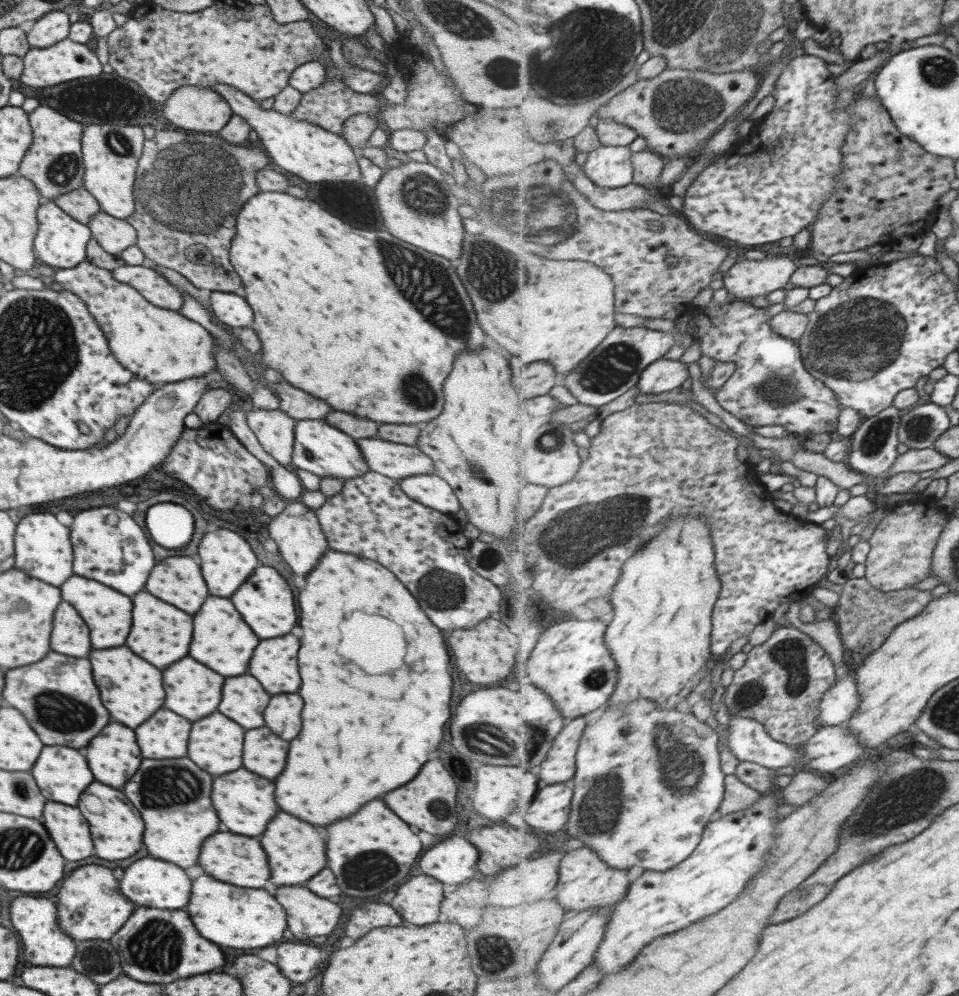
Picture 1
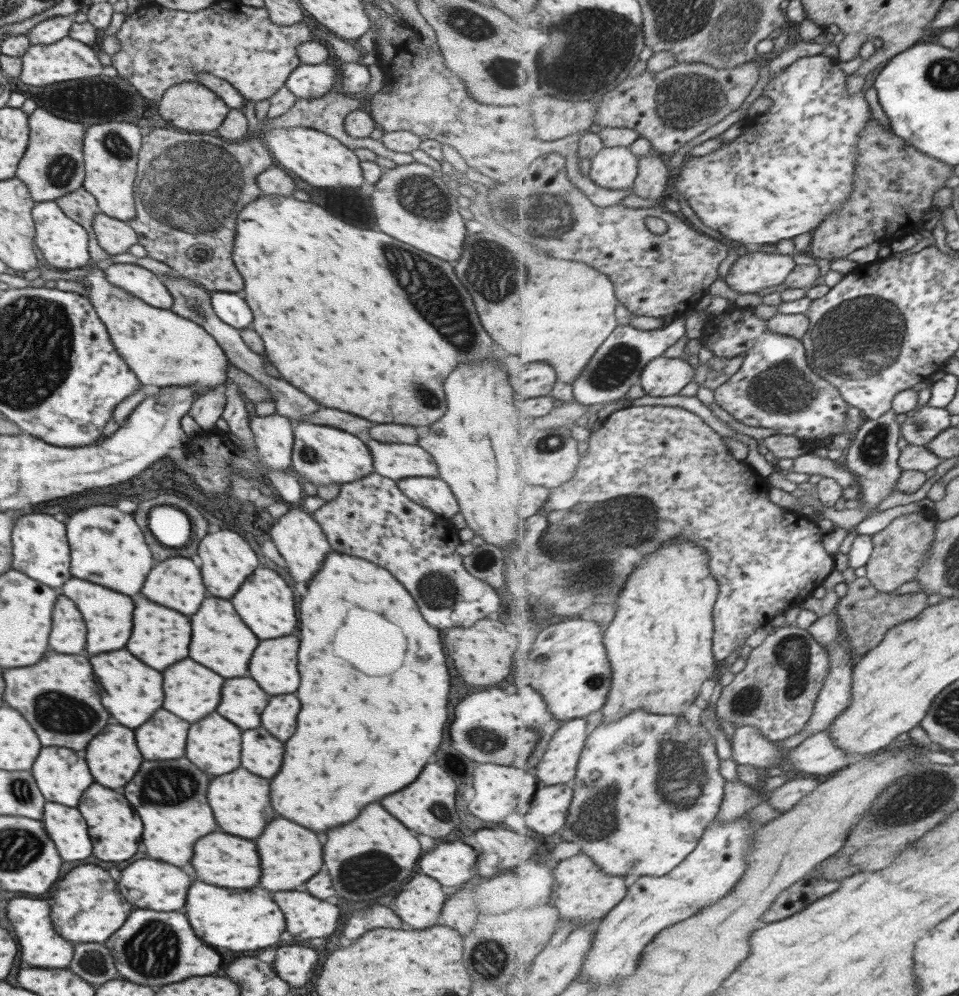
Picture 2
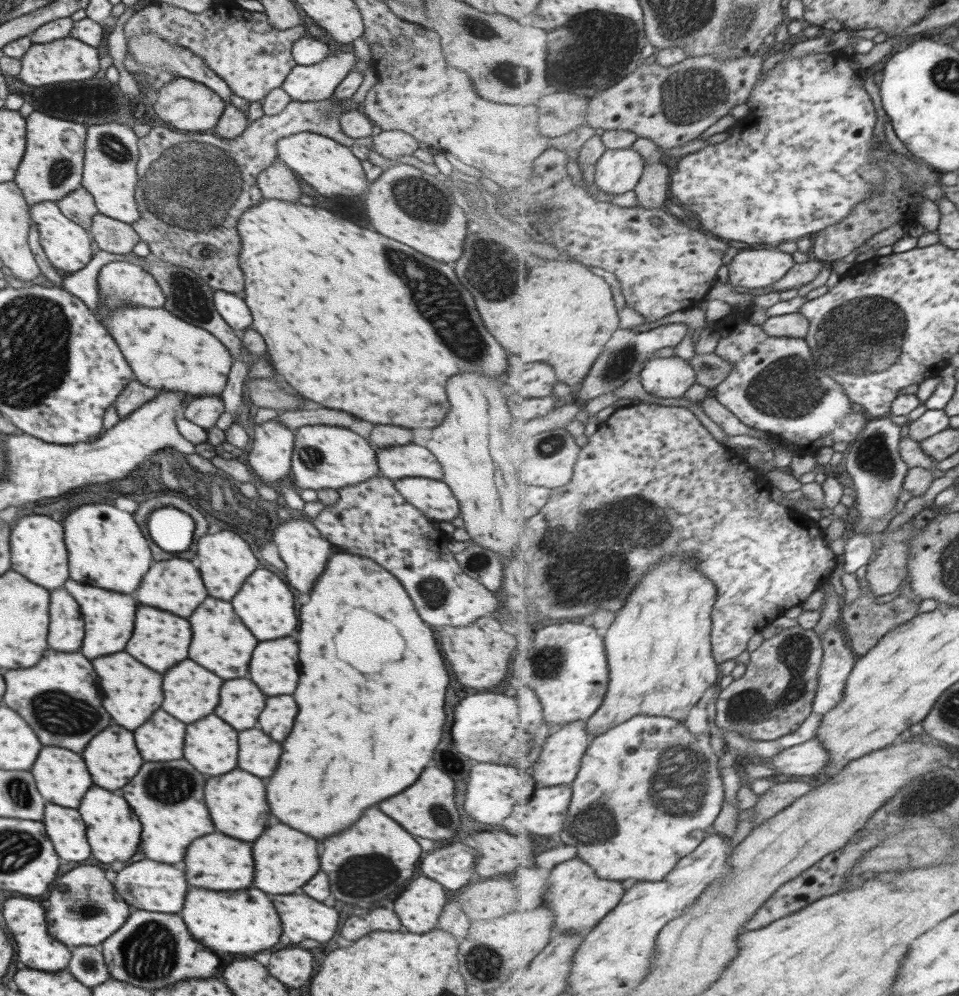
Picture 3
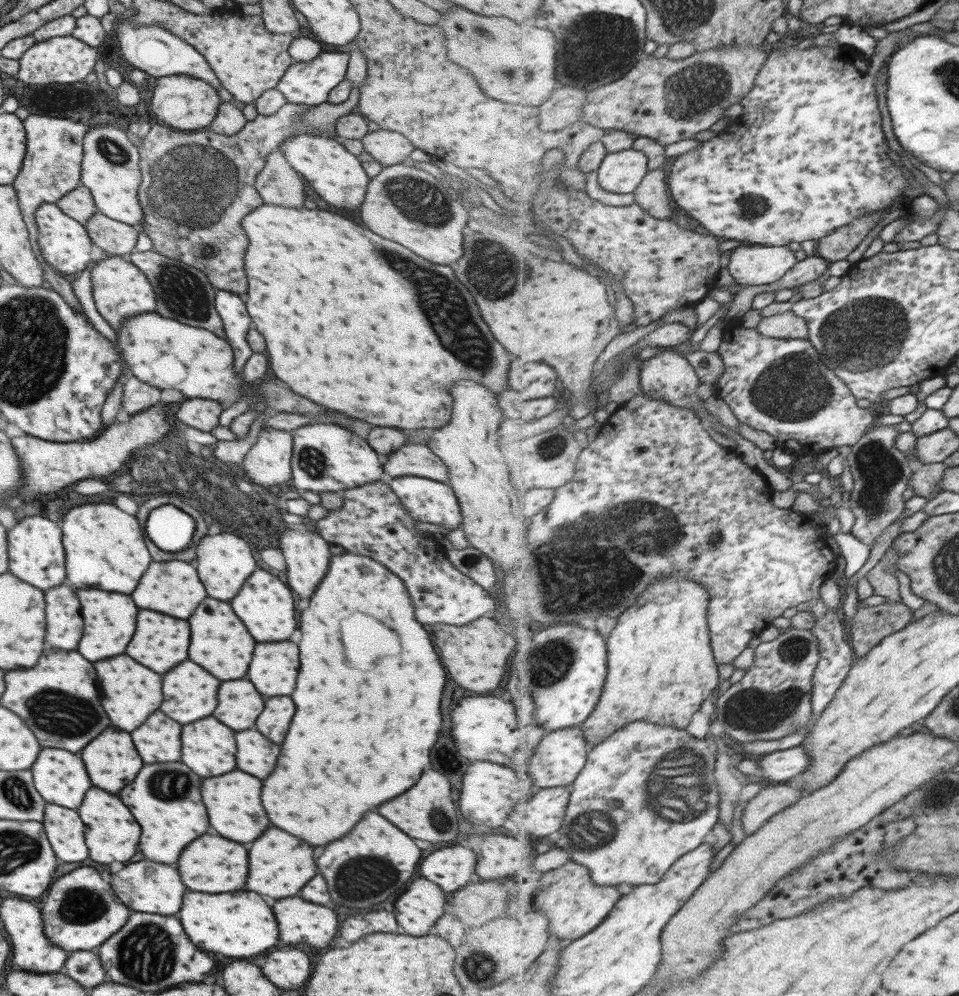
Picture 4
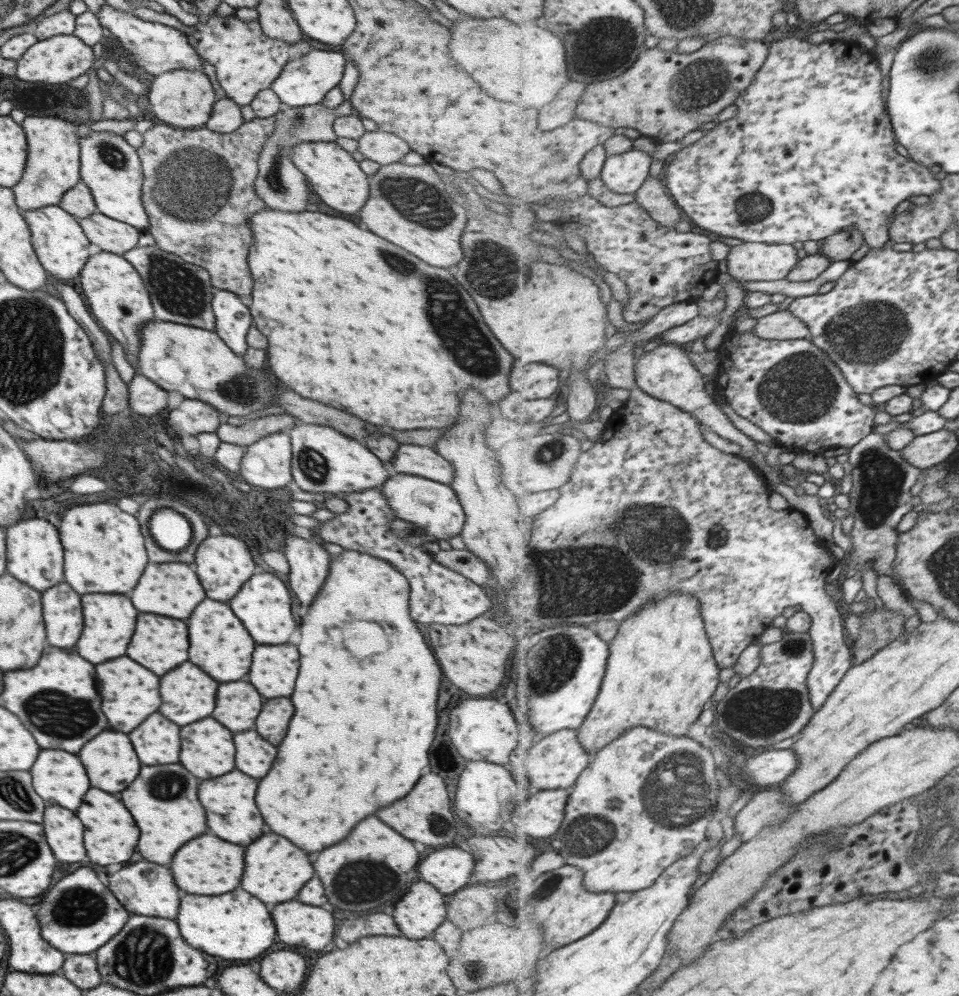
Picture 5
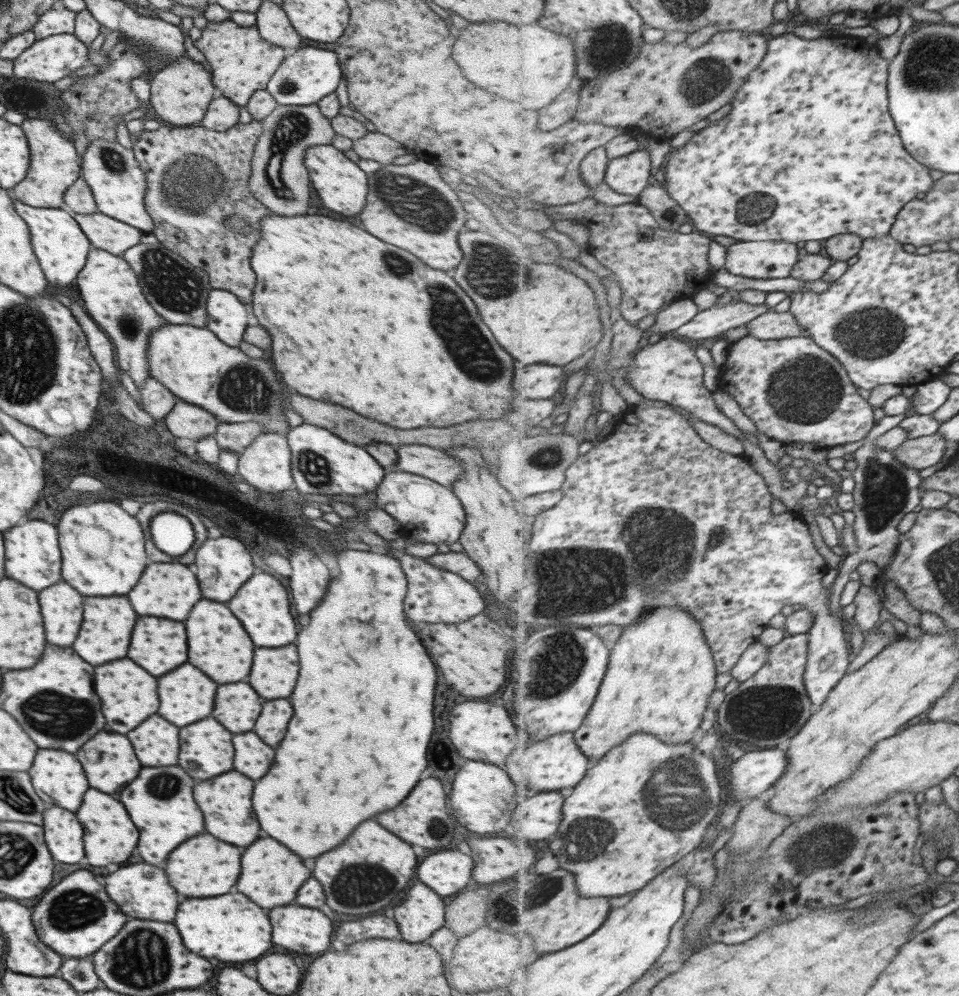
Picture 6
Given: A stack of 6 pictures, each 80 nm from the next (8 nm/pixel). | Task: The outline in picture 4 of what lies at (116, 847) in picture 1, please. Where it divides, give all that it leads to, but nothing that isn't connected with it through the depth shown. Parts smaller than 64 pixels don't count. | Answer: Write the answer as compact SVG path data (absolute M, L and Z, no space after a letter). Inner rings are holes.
M89 788L81 806L77 808L77 814L85 824L85 844L89 848L89 858L93 862L99 862L99 864L125 862L135 854L139 826L117 796L107 794L105 790Z

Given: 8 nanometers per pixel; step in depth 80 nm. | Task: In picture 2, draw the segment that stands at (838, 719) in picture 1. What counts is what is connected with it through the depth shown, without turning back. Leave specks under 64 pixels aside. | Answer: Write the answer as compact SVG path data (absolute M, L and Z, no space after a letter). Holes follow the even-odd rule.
M834 642L832 646L827 646L827 652L830 654L829 673L826 677L826 681L824 682L824 688L817 699L813 716L808 722L808 726L806 726L804 730L801 730L799 734L796 734L796 736L787 738L785 741L773 742L773 744L777 745L780 749L795 749L805 742L805 740L807 740L810 736L813 736L821 731L827 731L828 728L836 722L837 717L841 716L852 705L852 684L855 667L853 667L851 656L849 656L849 653L851 652L847 652L847 649L843 648L843 646L839 645L837 642Z

